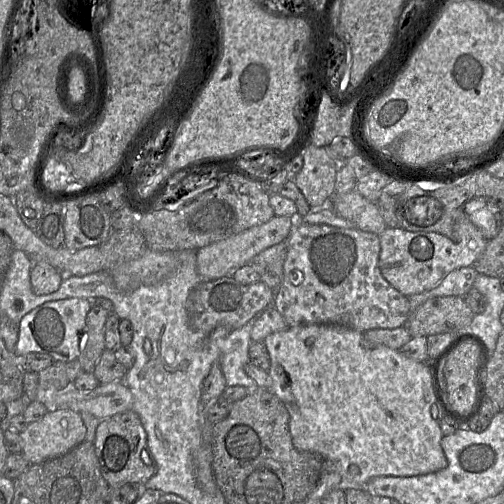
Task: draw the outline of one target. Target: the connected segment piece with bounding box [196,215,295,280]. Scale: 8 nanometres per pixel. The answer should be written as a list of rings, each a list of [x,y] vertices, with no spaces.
[[[274,215],[274,217],[263,224],[256,225],[228,238],[213,242],[198,249],[196,260],[198,274],[203,279],[208,280],[215,280],[224,276],[232,276],[237,269],[247,264],[254,256],[287,239],[291,227],[293,226],[294,218],[295,217]]]

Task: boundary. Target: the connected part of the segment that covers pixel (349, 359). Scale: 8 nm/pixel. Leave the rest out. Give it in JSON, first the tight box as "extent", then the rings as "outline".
{"extent":[263,325,447,488],"outline":[[[304,325],[288,327],[286,330],[269,334],[263,340],[269,357],[268,375],[271,379],[270,390],[285,405],[289,413],[289,430],[294,447],[301,451],[313,452],[336,462],[340,466],[342,481],[340,488],[365,488],[377,476],[410,477],[425,475],[445,469],[447,457],[441,447],[443,434],[440,422],[443,418],[441,408],[436,402],[432,389],[427,363],[408,358],[399,350],[389,348],[365,338],[365,331],[357,331],[340,325]]]}

